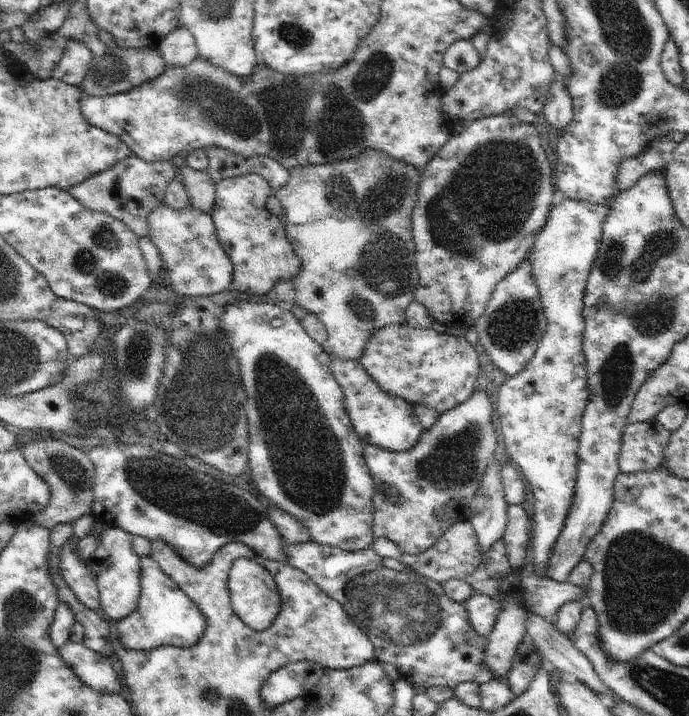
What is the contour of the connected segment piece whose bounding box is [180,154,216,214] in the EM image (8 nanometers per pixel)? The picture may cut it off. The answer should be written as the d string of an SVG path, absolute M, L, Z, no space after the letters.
M188 154L183 157L182 184L184 190L188 192L188 198L194 208L206 212L206 214L212 214L212 208L214 208L216 185L212 181L212 178L208 176L207 172L196 172L188 166L186 159Z

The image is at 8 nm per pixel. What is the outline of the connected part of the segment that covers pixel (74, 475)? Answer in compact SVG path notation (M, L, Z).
M57 436L39 438L38 441L34 440L30 444L22 444L21 452L28 466L50 486L50 502L42 511L27 519L30 527L42 526L50 530L61 523L71 524L74 520L78 520L78 516L92 515L92 502L94 501L92 482L94 482L96 472L87 454L59 440Z

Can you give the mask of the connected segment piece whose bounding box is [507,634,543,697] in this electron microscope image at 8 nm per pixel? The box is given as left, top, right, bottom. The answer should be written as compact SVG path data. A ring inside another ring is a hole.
M526 634L518 646L516 655L512 660L512 668L508 674L508 687L516 697L521 696L529 688L532 680L536 678L543 655L534 645L534 640Z

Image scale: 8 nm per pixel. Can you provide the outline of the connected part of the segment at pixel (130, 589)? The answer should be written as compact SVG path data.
M96 521L89 536L100 538L96 550L90 554L86 564L93 576L96 576L99 600L101 601L100 613L105 617L120 621L127 618L138 608L138 600L142 594L142 557L134 552L132 540L134 535L119 527L112 527L109 524Z

